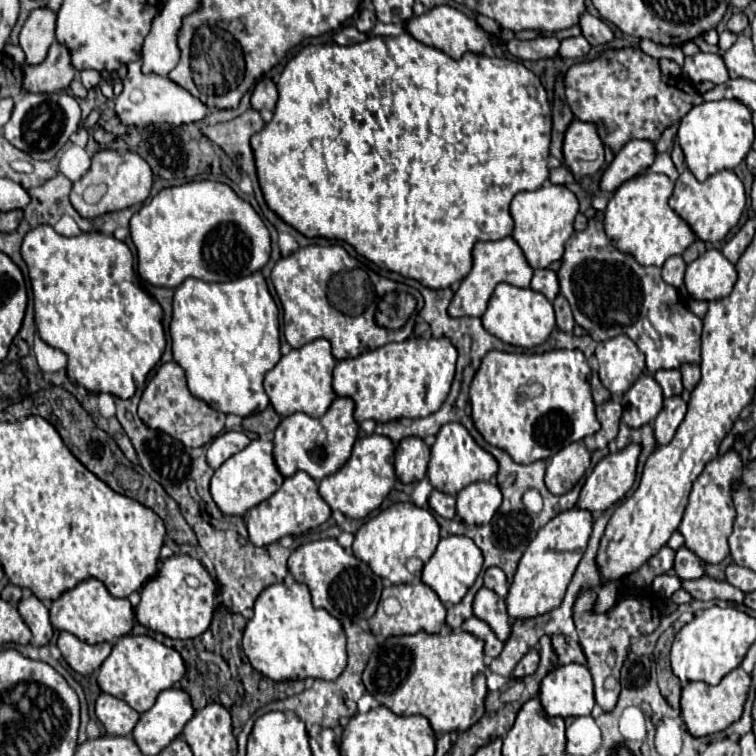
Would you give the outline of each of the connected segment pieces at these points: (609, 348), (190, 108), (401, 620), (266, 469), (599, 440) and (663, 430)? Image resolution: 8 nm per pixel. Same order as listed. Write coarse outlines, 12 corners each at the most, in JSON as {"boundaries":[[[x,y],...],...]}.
{"boundaries":[[[625,334],[599,342],[599,378],[623,396],[645,370]],[[131,62],[115,114],[125,126],[189,124],[209,108]],[[423,582],[387,586],[383,594],[401,602],[387,616],[379,606],[369,632],[403,636],[437,634],[445,606]],[[257,438],[215,470],[223,516],[243,516],[283,484]],[[613,398],[597,406],[601,430],[583,439],[593,452],[617,436],[621,404]],[[681,396],[665,398],[653,422],[657,444],[671,442],[687,404]]]}

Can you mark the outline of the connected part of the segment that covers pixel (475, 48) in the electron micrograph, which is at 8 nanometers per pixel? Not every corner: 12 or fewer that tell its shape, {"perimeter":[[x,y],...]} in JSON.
{"perimeter":[[451,6],[413,16],[407,32],[451,58],[499,44]]}

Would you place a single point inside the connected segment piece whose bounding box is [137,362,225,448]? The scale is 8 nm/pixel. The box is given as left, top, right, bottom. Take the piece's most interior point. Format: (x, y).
(167, 405)

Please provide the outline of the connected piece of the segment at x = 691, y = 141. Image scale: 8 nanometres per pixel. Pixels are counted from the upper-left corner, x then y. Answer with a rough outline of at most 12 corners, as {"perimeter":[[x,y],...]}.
{"perimeter":[[703,102],[679,122],[687,168],[733,170],[755,140],[751,110]]}

